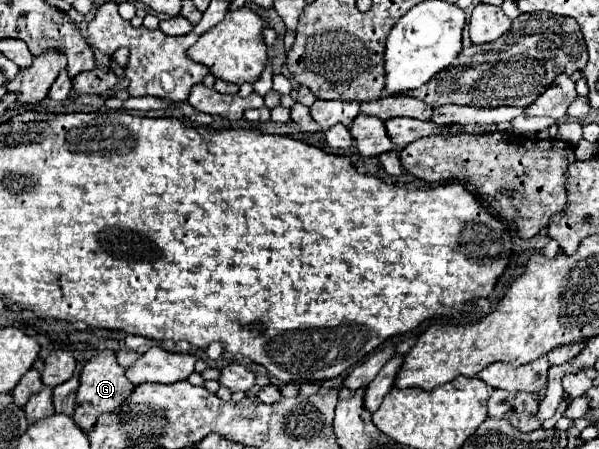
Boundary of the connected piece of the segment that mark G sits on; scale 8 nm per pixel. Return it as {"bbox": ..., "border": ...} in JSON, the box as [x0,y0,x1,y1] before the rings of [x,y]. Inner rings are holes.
{"bbox":[73,350,133,432],"border":[[[103,350],[95,358],[91,358],[83,366],[79,380],[81,380],[81,386],[79,386],[77,398],[75,398],[73,420],[79,424],[79,428],[83,432],[91,432],[95,428],[95,420],[99,420],[99,416],[105,412],[117,410],[127,400],[127,394],[131,394],[131,390],[133,390],[133,384],[127,380],[125,368],[117,362],[117,356],[113,350]]]}

